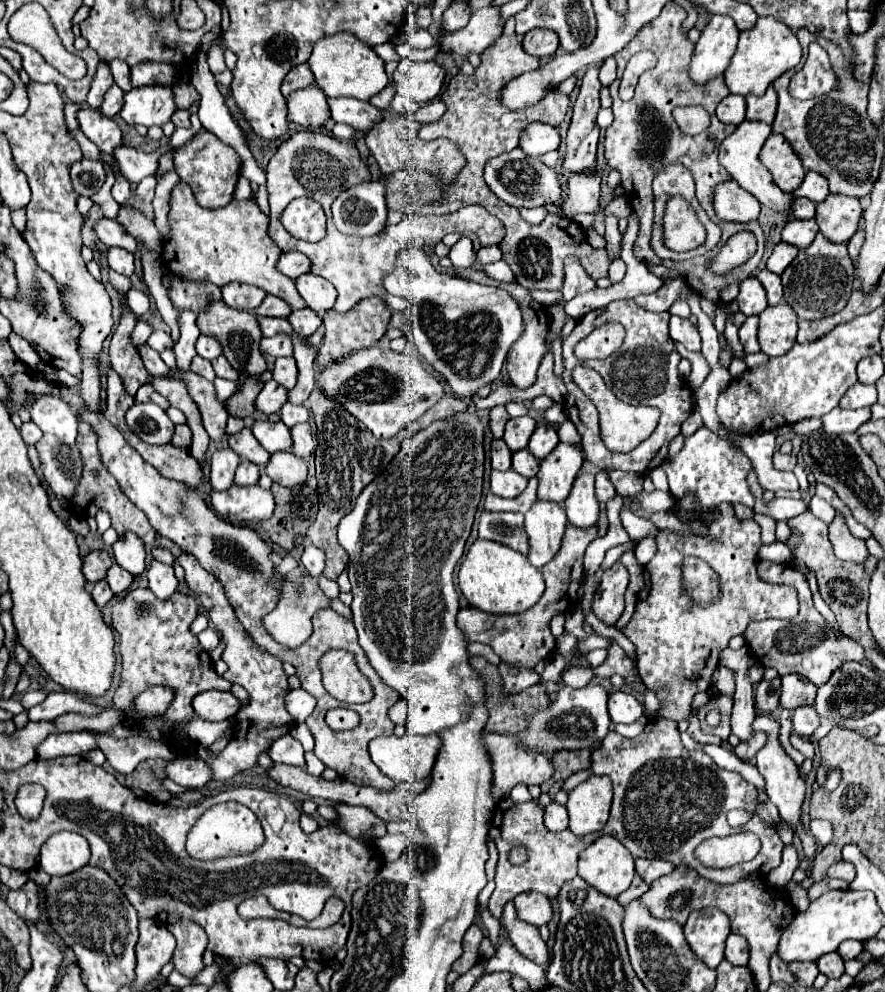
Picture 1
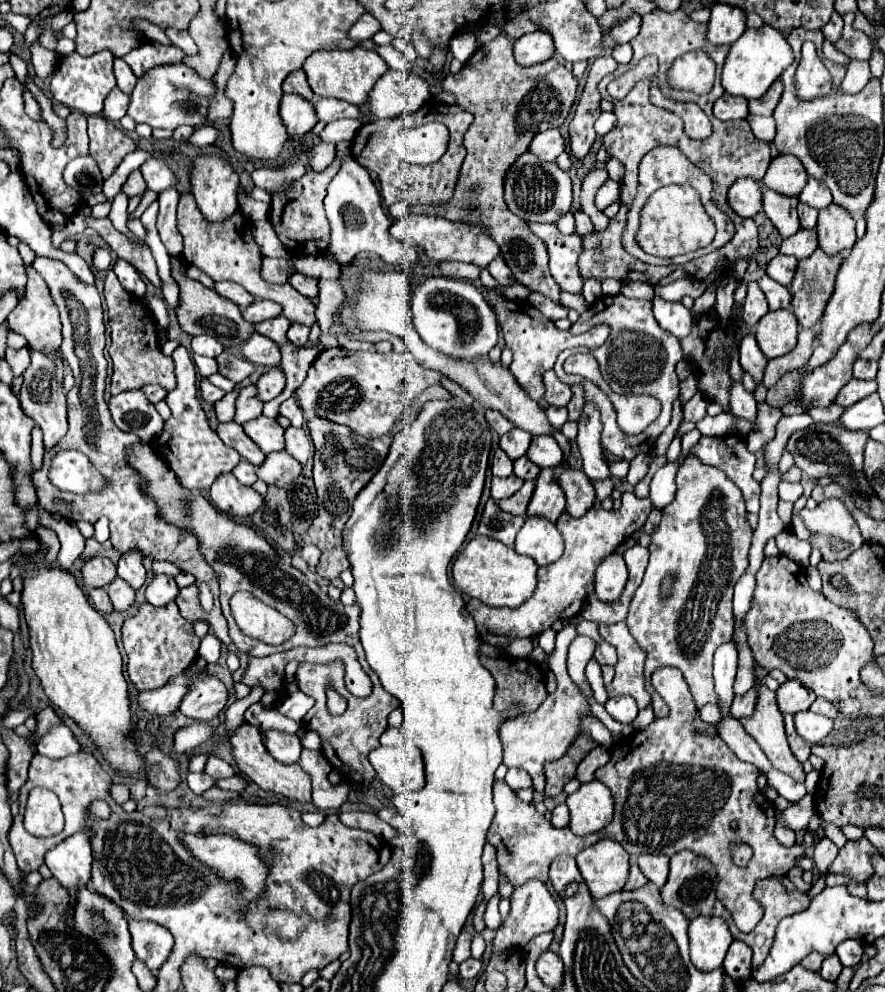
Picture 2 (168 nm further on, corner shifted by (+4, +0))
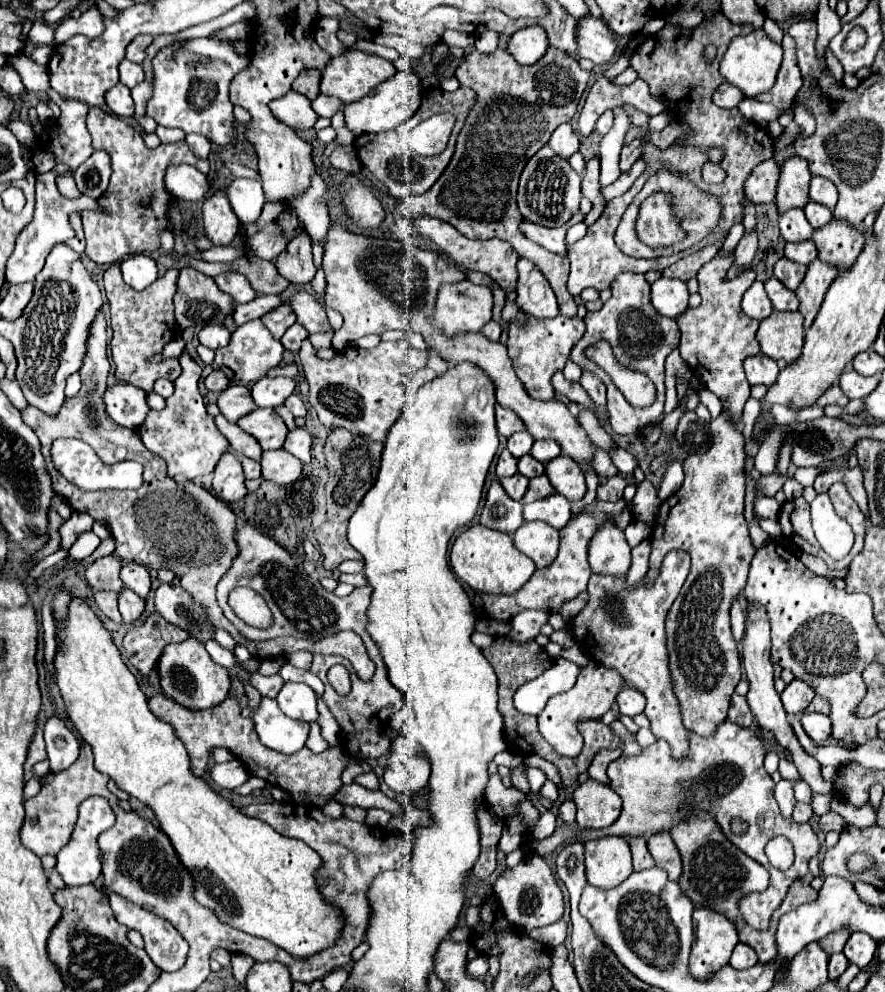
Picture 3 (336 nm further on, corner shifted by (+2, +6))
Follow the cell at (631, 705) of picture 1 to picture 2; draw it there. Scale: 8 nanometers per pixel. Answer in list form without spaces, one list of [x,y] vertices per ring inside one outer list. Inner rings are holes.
[[[619,696],[619,698],[609,698],[605,704],[605,710],[621,724],[631,724],[637,718],[637,704],[631,696]]]

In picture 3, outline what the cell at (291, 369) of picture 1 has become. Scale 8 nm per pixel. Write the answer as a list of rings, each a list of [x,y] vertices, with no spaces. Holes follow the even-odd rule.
[[[265,376],[253,384],[251,398],[261,408],[275,408],[275,406],[283,404],[283,400],[287,400],[287,396],[293,394],[293,390],[295,390],[293,378]]]

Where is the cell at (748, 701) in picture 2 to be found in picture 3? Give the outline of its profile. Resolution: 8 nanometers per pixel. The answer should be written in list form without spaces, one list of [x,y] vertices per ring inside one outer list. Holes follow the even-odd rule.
[[[733,694],[731,698],[731,708],[729,708],[729,716],[727,716],[731,722],[735,724],[741,724],[741,726],[751,726],[753,724],[753,714],[749,710],[749,704],[743,696],[739,694]]]

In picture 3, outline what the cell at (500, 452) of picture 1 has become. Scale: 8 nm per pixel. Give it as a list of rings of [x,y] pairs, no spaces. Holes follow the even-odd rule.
[[[503,450],[497,460],[497,478],[505,478],[513,474],[517,474],[517,460],[511,456],[511,452]]]

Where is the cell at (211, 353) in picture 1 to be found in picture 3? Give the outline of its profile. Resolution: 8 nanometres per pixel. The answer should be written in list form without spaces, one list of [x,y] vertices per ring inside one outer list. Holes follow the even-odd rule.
[[[207,324],[207,326],[199,332],[199,340],[201,340],[201,344],[205,344],[207,348],[215,350],[215,348],[223,348],[225,344],[229,344],[231,332],[229,332],[223,324]]]

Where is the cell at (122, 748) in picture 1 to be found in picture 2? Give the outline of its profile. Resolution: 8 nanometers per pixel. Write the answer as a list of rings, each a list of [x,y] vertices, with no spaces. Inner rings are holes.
[[[113,784],[113,788],[111,788],[111,796],[113,796],[119,804],[127,802],[127,800],[129,800],[129,796],[131,796],[129,784]]]

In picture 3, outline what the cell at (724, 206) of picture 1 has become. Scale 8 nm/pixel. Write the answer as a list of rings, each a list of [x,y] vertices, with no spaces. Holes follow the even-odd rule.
[[[775,158],[765,160],[757,168],[753,168],[749,180],[745,182],[745,196],[755,204],[773,202],[777,180],[779,180],[779,164],[775,162]]]

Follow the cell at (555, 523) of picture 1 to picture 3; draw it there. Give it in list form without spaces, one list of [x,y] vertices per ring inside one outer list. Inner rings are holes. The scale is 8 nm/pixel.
[[[525,522],[513,534],[515,548],[529,556],[537,568],[549,566],[557,558],[559,532],[545,522]]]

